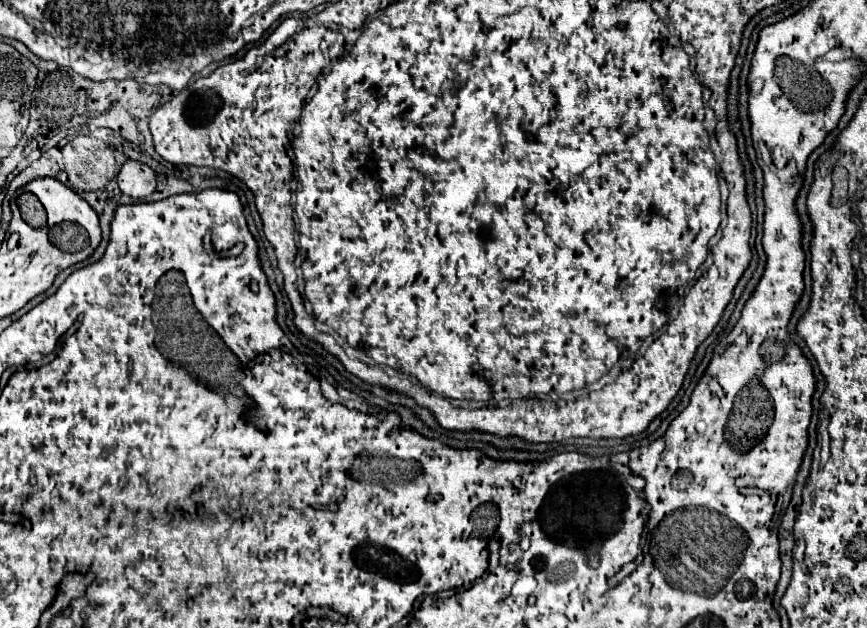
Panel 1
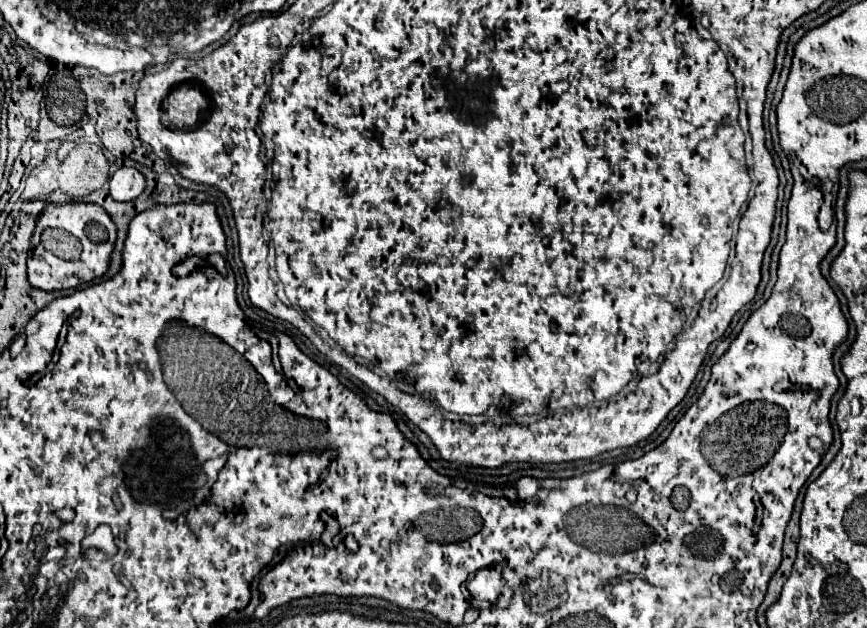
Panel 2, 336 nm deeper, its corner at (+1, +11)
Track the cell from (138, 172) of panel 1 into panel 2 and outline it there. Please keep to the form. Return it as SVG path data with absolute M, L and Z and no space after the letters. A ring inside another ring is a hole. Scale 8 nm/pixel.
M121 167L113 173L111 181L111 197L117 201L131 201L135 197L139 197L145 189L145 177L141 171L137 171L135 167Z

